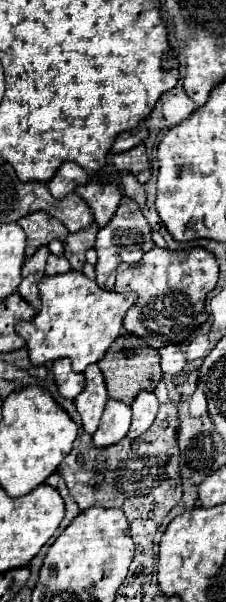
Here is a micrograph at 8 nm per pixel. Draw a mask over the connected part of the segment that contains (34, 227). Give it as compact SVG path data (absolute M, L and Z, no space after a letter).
M36 211L22 217L20 227L26 233L26 257L32 257L40 245L48 245L52 239L64 241L68 237L68 229L58 219L50 217L46 211Z

